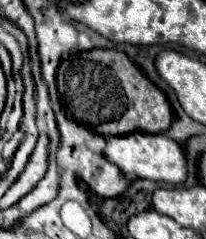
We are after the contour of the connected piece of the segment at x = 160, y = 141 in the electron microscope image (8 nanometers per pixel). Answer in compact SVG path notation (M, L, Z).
M130 133L130 135L120 135L120 137L108 137L108 147L104 151L106 159L112 161L114 165L120 167L124 175L132 173L140 179L152 179L160 183L184 183L186 181L186 155L184 147L166 135L148 135L148 133Z

